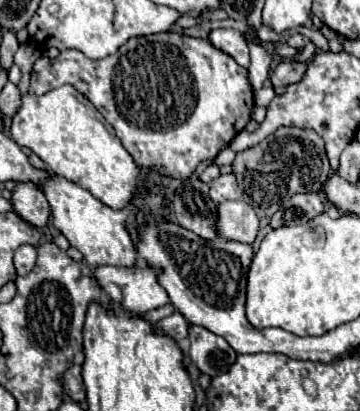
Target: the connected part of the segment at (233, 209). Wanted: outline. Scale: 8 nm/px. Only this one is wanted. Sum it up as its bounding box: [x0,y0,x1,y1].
[218,202,258,244]

